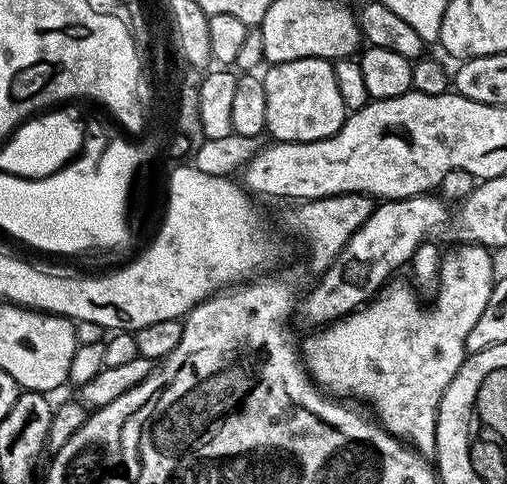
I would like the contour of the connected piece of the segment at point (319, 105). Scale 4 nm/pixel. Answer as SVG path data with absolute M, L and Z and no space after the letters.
M299 59L298 61L286 61L285 63L274 63L267 68L268 72L263 72L262 78L266 89L266 131L273 140L281 143L309 143L325 139L331 135L336 135L340 131L346 118L346 108L342 101L342 93L338 93L338 81L334 77L334 66L327 59Z

